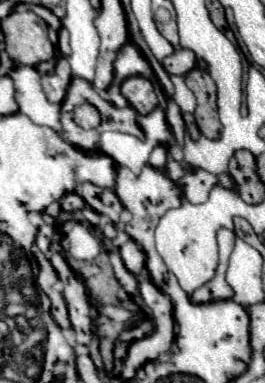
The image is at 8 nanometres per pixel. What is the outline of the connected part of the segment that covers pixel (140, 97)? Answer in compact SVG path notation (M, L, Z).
M128 77L122 83L120 91L126 97L128 105L140 115L148 115L158 105L158 97L154 93L154 87L144 77Z

